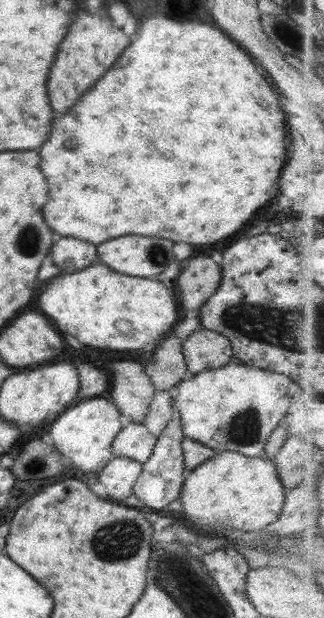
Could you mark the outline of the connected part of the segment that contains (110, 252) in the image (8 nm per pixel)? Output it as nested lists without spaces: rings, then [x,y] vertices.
[[[123,235],[97,247],[101,261],[113,271],[137,277],[155,277],[165,271],[173,257],[173,241],[141,235]]]

